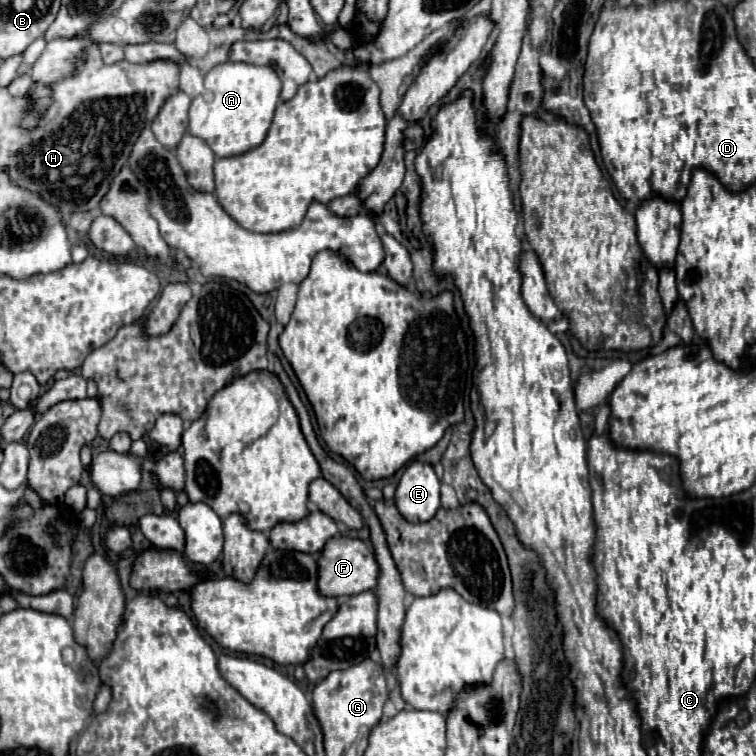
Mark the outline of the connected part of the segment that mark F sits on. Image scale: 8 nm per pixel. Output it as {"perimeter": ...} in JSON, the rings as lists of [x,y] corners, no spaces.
{"perimeter":[[[334,536],[326,542],[322,552],[318,554],[318,590],[322,596],[342,598],[354,596],[364,590],[374,590],[378,582],[378,564],[374,552],[368,544],[358,538]]]}

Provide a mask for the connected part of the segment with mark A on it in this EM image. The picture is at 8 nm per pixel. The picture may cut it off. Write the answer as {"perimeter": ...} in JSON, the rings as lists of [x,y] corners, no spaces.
{"perimeter":[[[224,62],[204,78],[204,92],[190,104],[190,134],[206,140],[218,158],[244,154],[260,146],[272,124],[282,82],[272,66]]]}

